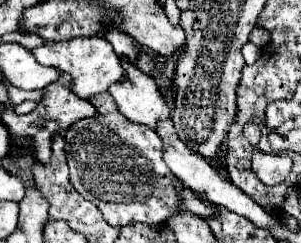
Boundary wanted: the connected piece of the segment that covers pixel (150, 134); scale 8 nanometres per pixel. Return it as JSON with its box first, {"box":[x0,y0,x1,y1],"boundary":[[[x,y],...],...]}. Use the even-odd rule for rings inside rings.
{"box":[66,93,214,227],"boundary":[[[110,93],[94,95],[88,99],[96,107],[96,115],[80,119],[70,125],[66,141],[66,163],[70,167],[72,187],[90,203],[94,203],[106,221],[114,227],[130,223],[158,225],[164,223],[178,209],[186,209],[194,215],[214,215],[214,209],[202,203],[194,191],[184,187],[184,199],[176,199],[176,177],[162,159],[162,139],[150,127],[128,121],[116,107]]]}

